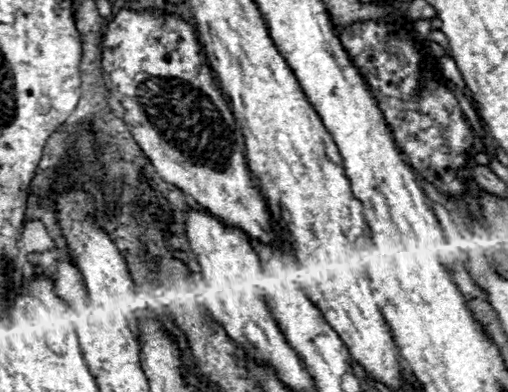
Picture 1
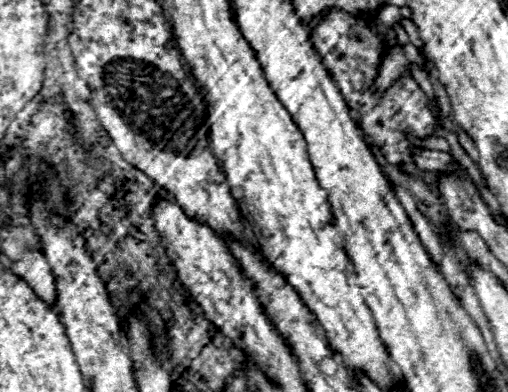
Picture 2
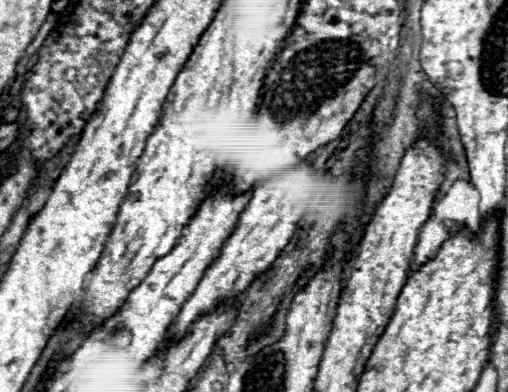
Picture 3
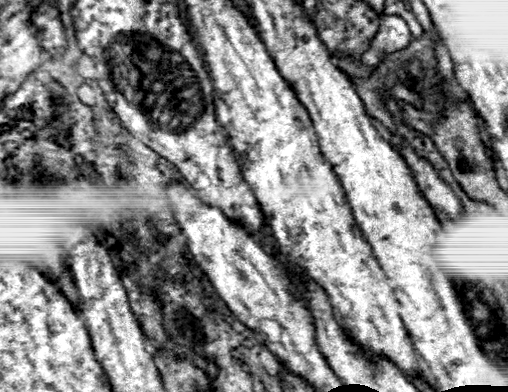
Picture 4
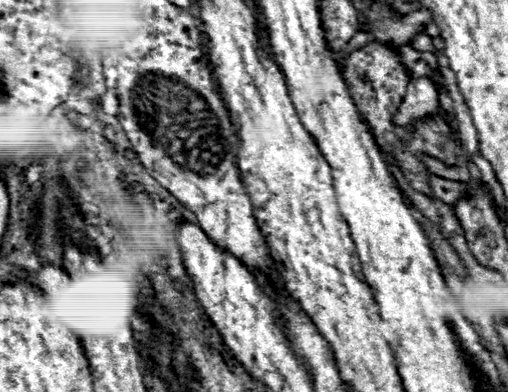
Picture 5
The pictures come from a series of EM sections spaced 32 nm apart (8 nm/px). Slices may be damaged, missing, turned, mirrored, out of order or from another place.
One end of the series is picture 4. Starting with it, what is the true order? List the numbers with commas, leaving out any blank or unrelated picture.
4, 5, 2, 1, 3

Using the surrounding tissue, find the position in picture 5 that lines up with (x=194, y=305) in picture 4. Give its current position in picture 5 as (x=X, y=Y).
(x=198, y=351)

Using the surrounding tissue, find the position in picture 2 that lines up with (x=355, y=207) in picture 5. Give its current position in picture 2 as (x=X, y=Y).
(x=333, y=181)

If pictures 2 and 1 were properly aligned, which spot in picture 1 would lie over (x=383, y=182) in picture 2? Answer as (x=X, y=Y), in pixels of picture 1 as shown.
(x=419, y=195)

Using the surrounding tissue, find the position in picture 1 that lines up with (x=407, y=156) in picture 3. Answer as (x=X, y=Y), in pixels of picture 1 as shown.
(x=90, y=191)

